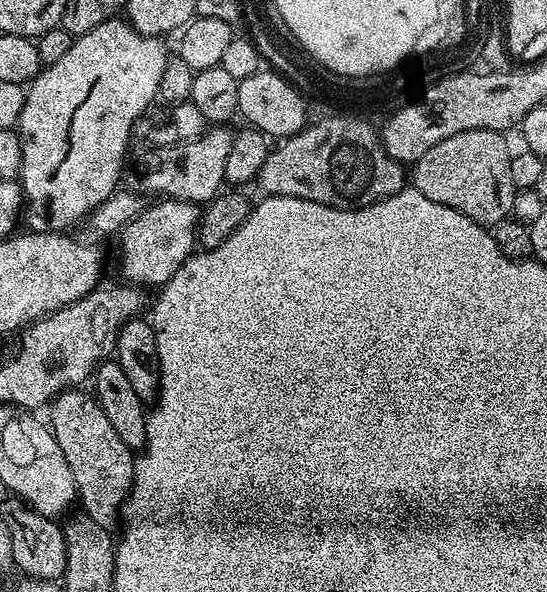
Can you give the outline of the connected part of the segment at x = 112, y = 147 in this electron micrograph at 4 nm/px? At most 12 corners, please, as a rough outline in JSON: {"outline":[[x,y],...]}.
{"outline":[[113,16],[27,87],[29,231],[121,185],[170,51]]}

